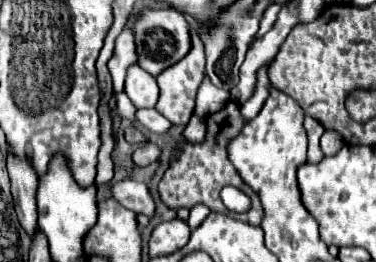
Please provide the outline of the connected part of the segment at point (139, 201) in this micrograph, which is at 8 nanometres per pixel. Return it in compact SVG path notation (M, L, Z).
M125 178L119 182L111 182L111 198L115 198L121 206L131 208L137 214L153 216L153 198L143 182L137 182L133 178Z

